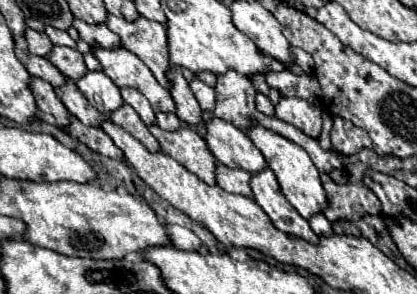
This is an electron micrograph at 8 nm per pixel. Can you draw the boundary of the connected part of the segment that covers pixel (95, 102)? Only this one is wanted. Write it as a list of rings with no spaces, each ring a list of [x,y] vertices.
[[[89,71],[75,85],[87,97],[87,101],[93,107],[97,107],[105,117],[109,117],[115,109],[119,109],[123,105],[119,87],[101,71]]]

